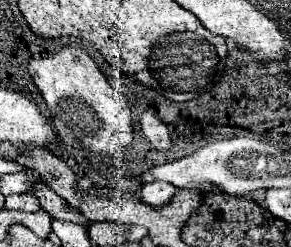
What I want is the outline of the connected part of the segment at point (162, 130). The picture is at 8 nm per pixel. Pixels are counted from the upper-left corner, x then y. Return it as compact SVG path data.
M150 111L140 115L140 131L146 135L146 139L162 151L172 149L172 139L170 139L170 131L168 127Z

